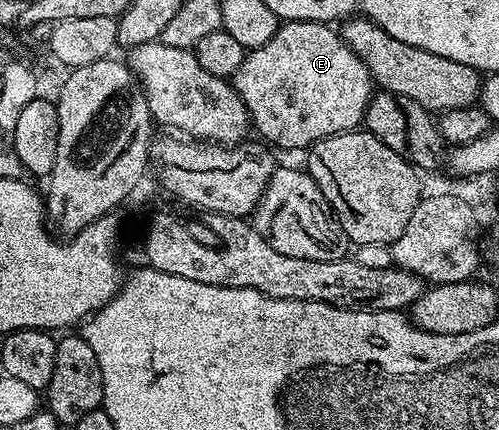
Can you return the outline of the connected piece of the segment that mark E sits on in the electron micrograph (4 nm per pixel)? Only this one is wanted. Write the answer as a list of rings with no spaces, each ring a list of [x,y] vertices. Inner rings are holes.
[[[283,21],[279,30],[261,47],[250,50],[237,67],[233,84],[237,95],[251,115],[254,132],[260,133],[268,146],[306,150],[321,139],[338,133],[349,133],[363,125],[367,104],[371,102],[371,72],[353,55],[338,32],[322,21]]]

